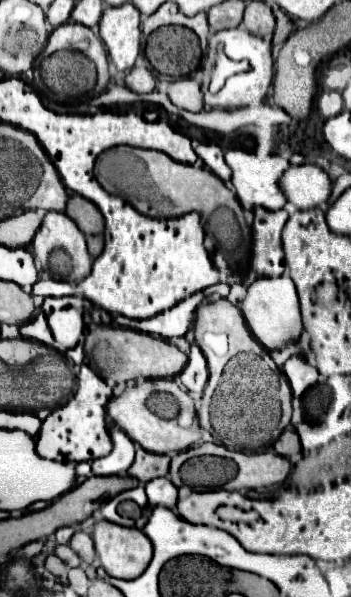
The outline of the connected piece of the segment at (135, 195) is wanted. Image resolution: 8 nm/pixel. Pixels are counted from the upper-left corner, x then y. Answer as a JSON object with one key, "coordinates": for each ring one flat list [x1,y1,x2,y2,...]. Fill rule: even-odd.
{"coordinates":[[118,145,98,155,94,165,94,177,108,193,120,195,136,211,148,217,180,217,184,213,196,211,202,217,202,221,206,221,210,217,210,209,228,207,238,217,238,223,244,231,244,241,252,241,252,233,246,223,242,205,238,203,238,197,224,185,220,177,216,177,212,171,204,167,178,163,162,151]]}

